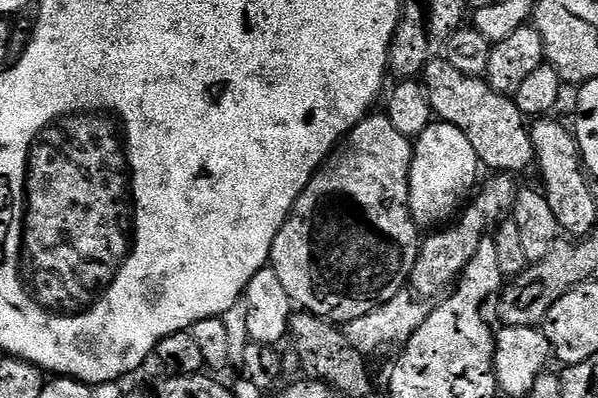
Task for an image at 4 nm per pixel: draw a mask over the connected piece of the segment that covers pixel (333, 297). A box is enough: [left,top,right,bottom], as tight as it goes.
[269,115,422,323]

